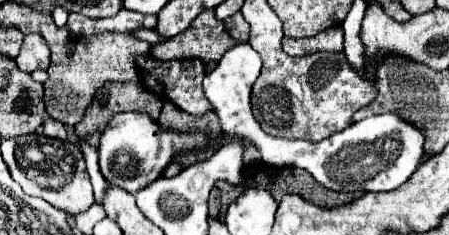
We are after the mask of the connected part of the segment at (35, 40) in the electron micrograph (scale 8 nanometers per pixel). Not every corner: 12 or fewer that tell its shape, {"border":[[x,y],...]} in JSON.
{"border":[[25,35],[17,67],[47,71],[49,47],[41,35]]}

